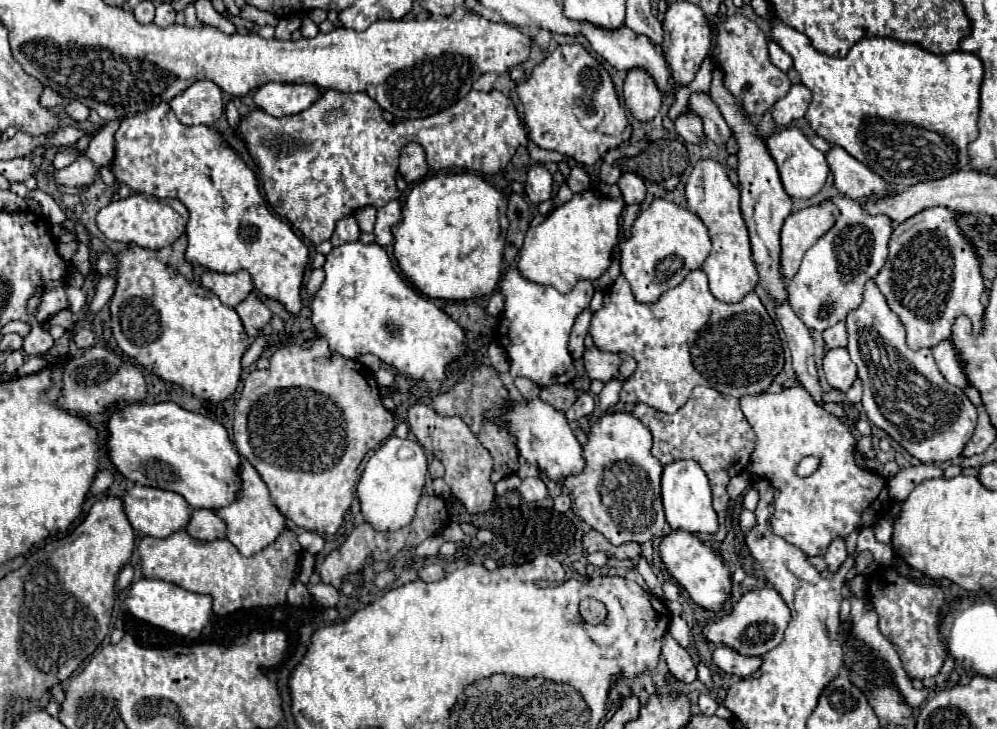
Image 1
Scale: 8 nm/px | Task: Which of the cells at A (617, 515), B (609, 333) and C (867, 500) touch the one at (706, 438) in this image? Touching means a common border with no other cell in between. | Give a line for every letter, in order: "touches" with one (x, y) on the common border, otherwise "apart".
A: touches (651, 435)
B: touches (687, 400)
C: touches (751, 429)

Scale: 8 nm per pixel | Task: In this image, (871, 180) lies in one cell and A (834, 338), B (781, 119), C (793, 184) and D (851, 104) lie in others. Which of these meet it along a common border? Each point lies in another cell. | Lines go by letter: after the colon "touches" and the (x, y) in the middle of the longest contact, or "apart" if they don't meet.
A: apart
B: apart
C: touches (827, 162)
D: touches (864, 164)

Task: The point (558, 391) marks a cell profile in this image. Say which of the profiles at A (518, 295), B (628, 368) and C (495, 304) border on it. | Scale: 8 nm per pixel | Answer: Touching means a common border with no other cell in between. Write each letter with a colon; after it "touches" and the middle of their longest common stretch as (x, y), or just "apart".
A: touches (557, 383)
B: apart
C: apart

